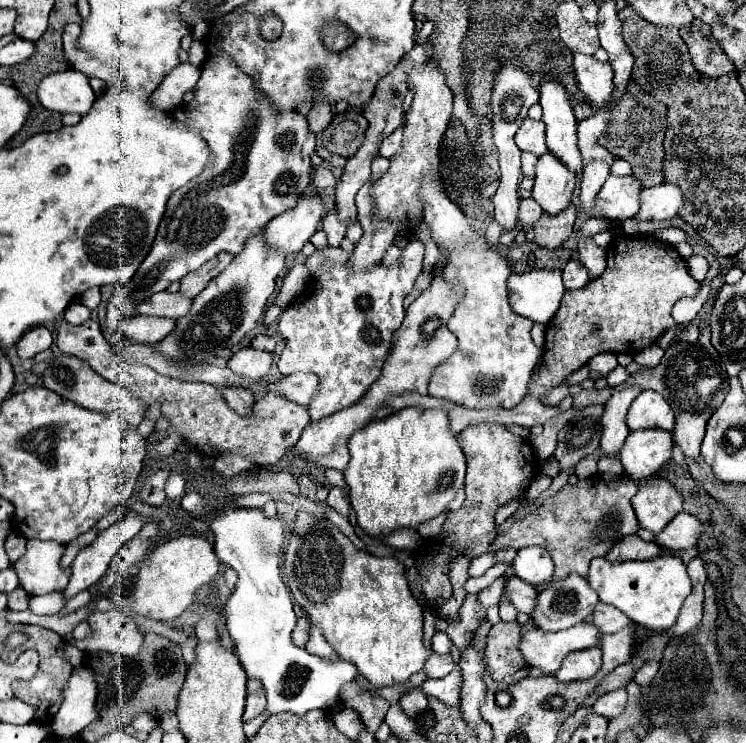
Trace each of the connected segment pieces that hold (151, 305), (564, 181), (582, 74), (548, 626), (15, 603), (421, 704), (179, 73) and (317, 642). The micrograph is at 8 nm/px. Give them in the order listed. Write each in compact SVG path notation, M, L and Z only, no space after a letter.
M168 290L152 294L152 298L144 300L144 304L138 304L138 314L146 316L164 316L164 318L180 318L188 314L192 300L186 296L180 296L180 292L170 294Z
M550 152L540 156L536 162L536 178L532 188L532 198L542 206L548 214L562 212L572 198L572 190L576 186L576 176L556 160Z
M574 54L574 72L578 88L586 94L590 104L600 106L610 98L614 90L614 72L608 62L598 62L594 56L586 54Z
M570 574L538 594L532 622L544 632L570 628L584 622L594 612L596 604L598 594L586 578Z
M16 588L14 592L8 594L8 608L26 610L28 608L28 600L30 600L30 596L22 588Z
M414 688L406 694L402 694L400 698L400 706L408 716L416 716L420 712L424 712L427 708L428 700L426 694L420 688Z
M181 62L152 92L150 96L152 106L166 112L174 110L182 102L182 96L196 86L198 78L200 78L200 68L189 62Z
M312 626L310 640L308 640L306 648L308 648L308 652L312 652L316 656L326 656L326 658L332 658L332 654L336 654L334 648L324 640L324 636L322 636L322 632L320 632L318 626Z

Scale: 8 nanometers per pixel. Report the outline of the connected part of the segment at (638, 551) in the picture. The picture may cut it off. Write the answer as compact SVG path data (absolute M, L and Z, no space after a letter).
M630 534L620 538L612 550L606 554L610 562L624 562L624 560L650 560L660 552L656 542L644 542L638 534Z

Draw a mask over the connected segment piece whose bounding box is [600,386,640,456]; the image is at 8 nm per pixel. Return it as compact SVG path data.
M636 386L622 388L620 392L612 394L610 400L604 404L602 414L602 438L600 448L608 456L616 456L628 436L628 424L626 424L626 412L632 404L632 400L640 394Z

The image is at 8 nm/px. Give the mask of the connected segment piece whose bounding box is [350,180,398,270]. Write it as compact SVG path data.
M372 180L368 184L364 184L356 196L356 206L358 206L358 222L364 228L364 236L360 238L360 242L356 244L352 256L350 256L350 266L354 270L368 270L372 266L376 266L386 248L394 242L394 238L398 236L398 226L394 222L388 220L374 220L372 216L372 198L370 194L370 186Z

